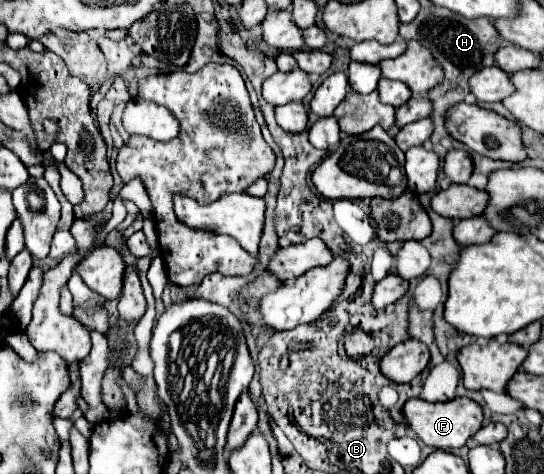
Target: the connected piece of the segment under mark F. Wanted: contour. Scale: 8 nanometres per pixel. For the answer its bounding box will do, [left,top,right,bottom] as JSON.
[403,398,483,450]

